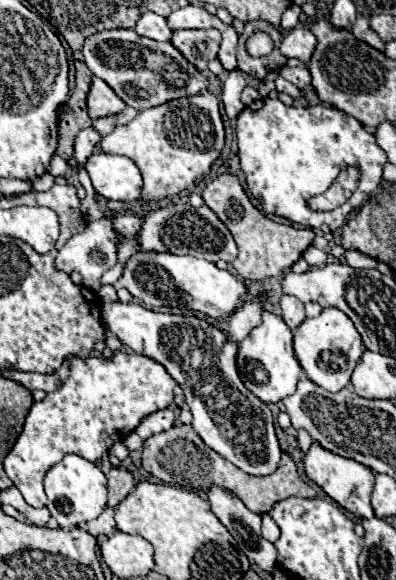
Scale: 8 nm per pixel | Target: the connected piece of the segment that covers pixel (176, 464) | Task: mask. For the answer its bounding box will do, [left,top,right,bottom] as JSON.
[142,425,316,515]

